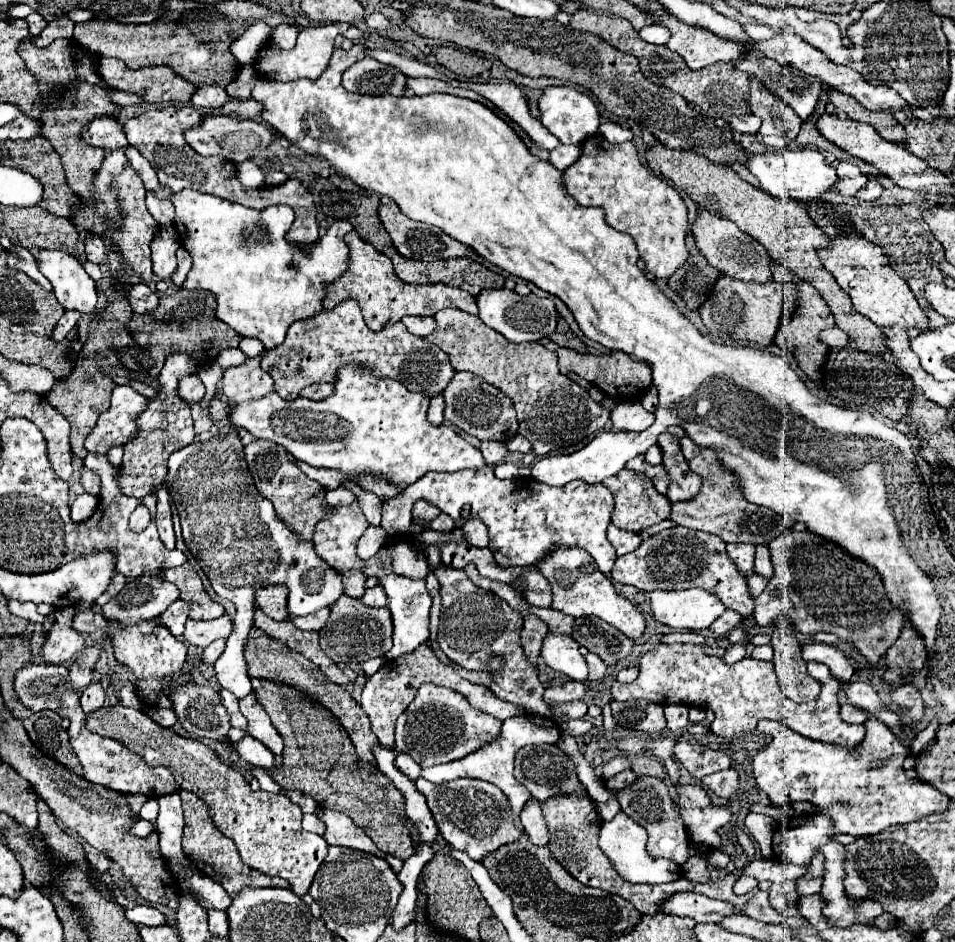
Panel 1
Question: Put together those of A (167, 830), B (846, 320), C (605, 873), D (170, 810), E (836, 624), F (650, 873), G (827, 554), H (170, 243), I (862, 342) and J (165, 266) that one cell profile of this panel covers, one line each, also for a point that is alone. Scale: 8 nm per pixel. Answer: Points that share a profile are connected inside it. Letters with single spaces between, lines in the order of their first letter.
A D
B I
C
E G
F
H J

